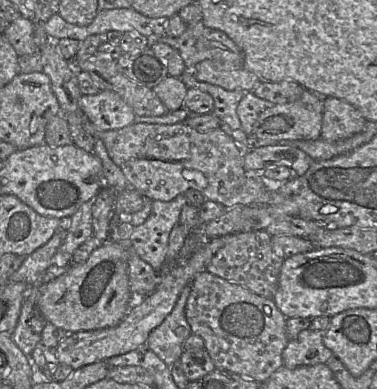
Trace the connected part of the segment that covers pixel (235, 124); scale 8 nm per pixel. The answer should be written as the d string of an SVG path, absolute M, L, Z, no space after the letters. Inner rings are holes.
M192 70L184 72L179 78L181 78L187 88L197 88L213 97L214 109L212 113L221 120L220 129L228 135L231 135L231 131L241 129L237 107L247 92L243 90L226 90L217 85L201 82L196 79Z

